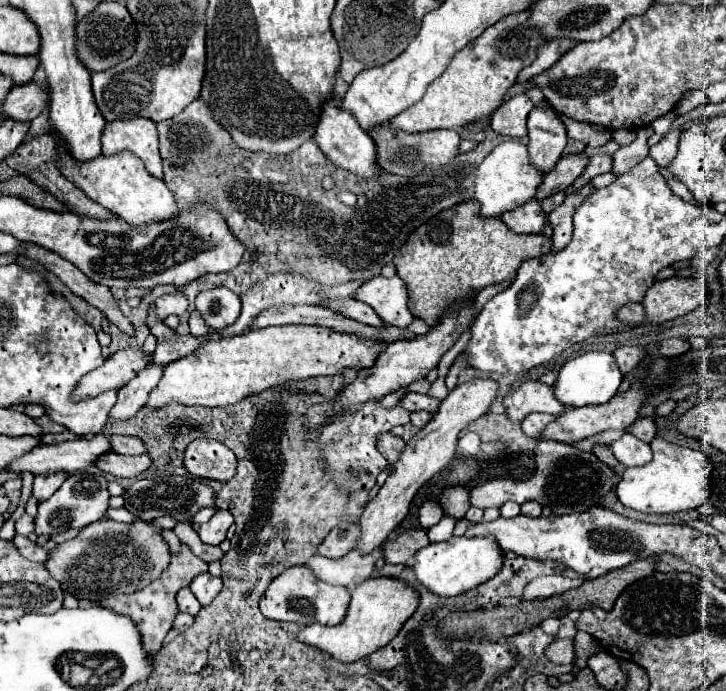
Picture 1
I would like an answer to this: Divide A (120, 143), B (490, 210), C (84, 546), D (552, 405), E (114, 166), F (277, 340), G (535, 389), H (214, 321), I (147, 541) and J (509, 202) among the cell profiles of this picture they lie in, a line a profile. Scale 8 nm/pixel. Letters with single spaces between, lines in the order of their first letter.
A
B J
C I
D G
E
F
H

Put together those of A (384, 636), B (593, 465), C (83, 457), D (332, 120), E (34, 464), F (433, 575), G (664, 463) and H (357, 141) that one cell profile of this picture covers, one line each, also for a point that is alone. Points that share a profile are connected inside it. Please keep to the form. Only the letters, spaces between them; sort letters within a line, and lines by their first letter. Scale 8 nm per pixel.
A
B
C E
D H
F
G

